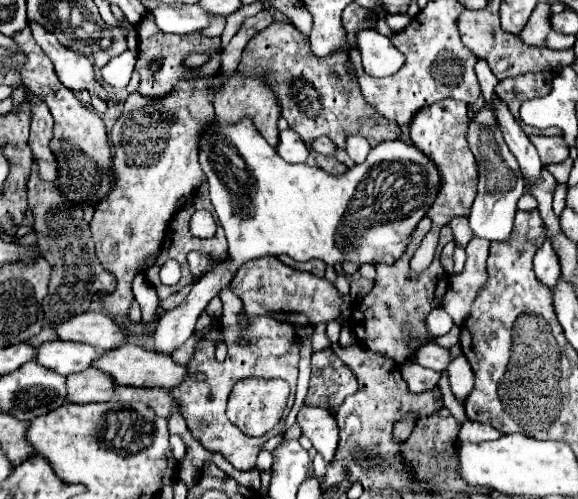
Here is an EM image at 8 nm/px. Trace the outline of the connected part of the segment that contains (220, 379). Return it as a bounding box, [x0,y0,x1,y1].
[170,288,300,470]

